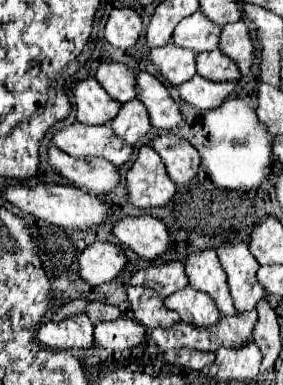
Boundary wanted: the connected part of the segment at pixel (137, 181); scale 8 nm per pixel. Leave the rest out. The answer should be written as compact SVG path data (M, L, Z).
M148 145L138 147L136 159L122 183L126 187L126 201L136 209L162 207L176 193L176 185L168 179L158 153Z

